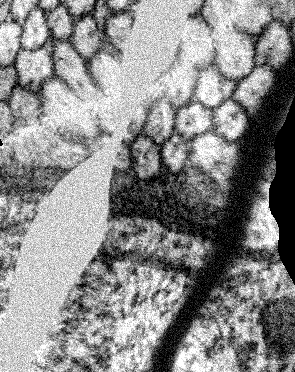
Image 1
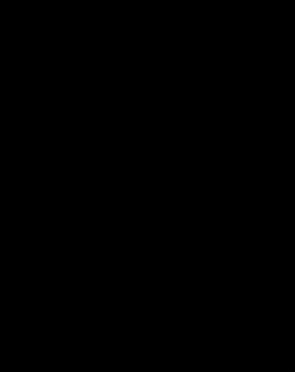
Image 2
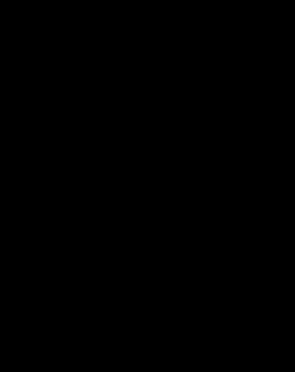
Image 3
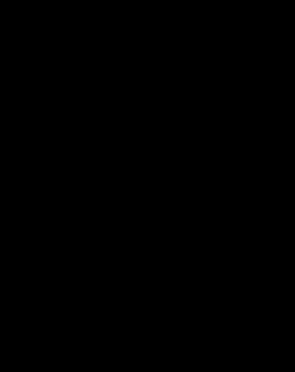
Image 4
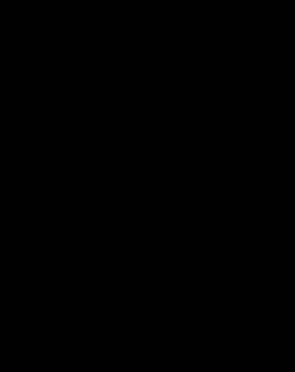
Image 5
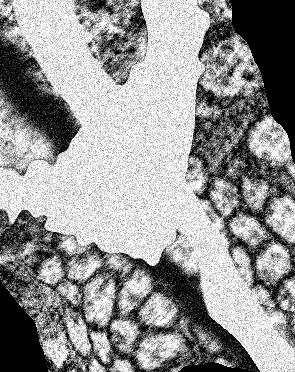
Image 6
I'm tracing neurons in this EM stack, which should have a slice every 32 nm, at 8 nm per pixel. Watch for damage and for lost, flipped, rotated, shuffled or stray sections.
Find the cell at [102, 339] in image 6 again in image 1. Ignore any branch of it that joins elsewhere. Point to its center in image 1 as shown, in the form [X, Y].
[35, 31]

